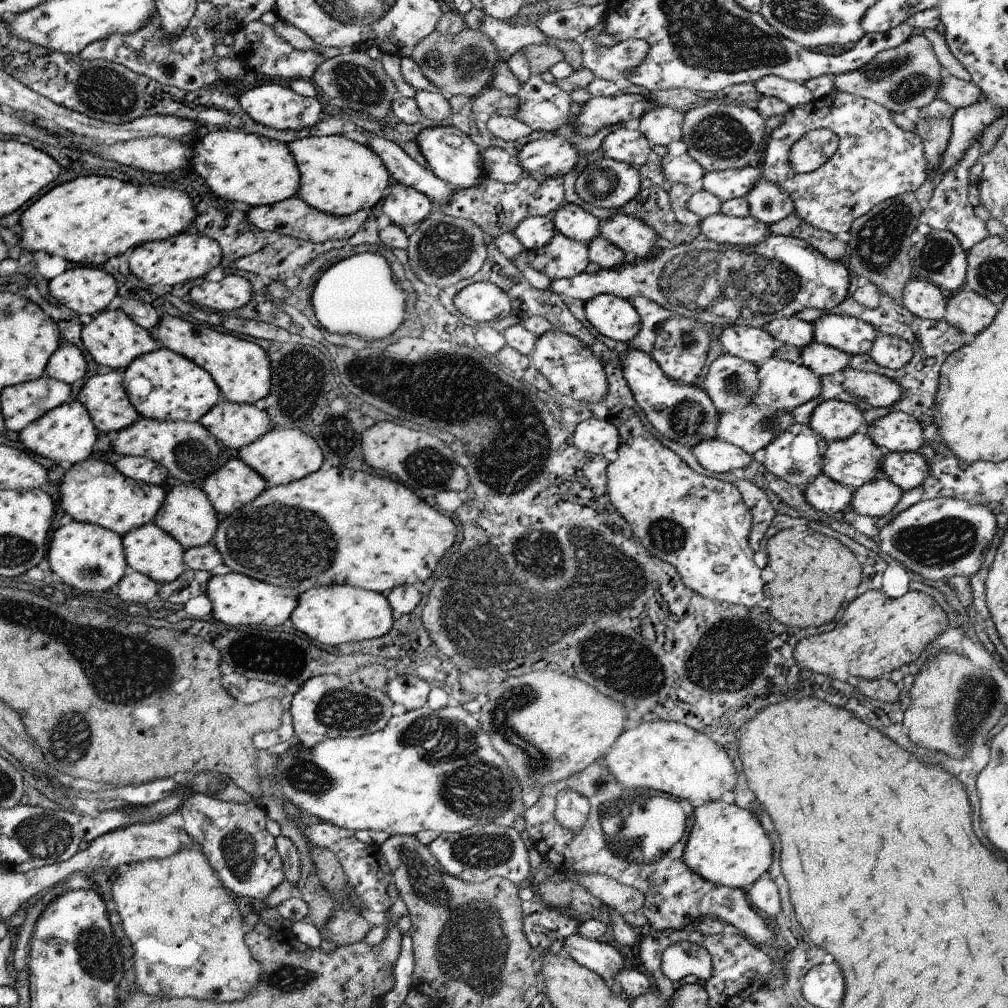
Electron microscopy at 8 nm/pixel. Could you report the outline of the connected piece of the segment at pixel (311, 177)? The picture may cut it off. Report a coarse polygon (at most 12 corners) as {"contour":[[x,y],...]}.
{"contour":[[346,137],[290,146],[297,196],[332,216],[377,211],[393,182],[374,151]]}

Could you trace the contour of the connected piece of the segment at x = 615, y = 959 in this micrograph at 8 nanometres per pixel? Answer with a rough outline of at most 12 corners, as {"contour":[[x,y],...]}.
{"contour":[[572,934],[564,949],[608,985],[624,969],[622,951]]}

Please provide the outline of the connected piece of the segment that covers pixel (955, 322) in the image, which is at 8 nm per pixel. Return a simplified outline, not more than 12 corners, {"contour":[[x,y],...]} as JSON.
{"contour":[[967,288],[947,297],[944,320],[977,335],[999,309]]}

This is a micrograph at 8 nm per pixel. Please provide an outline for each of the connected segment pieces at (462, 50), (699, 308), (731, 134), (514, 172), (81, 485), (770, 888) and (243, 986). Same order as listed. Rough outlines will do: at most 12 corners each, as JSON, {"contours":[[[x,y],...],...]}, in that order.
{"contours":[[[467,26],[434,29],[411,57],[440,92],[477,96],[500,60]],[[694,238],[551,281],[717,326],[832,310],[850,272],[805,240]],[[706,100],[681,140],[705,172],[760,167],[768,132],[754,105]],[[483,149],[484,174],[503,183],[524,176],[517,156]],[[96,458],[67,466],[68,519],[121,537],[152,522],[164,486]],[[760,877],[745,892],[767,919],[783,909],[778,885]],[[200,843],[111,894],[153,997],[244,1000],[263,976]]]}

